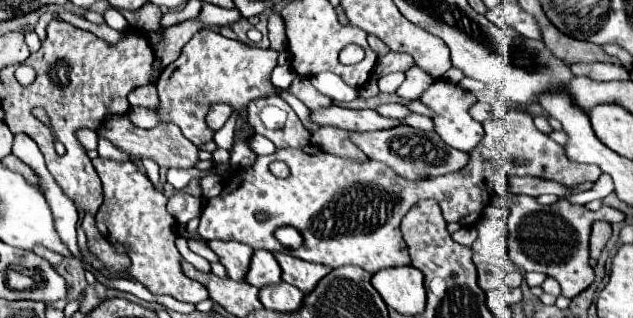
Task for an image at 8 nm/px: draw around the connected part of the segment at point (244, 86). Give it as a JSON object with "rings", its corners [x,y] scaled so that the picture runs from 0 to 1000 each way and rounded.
{"rings":[[[319,94],[303,113],[303,126],[288,151],[278,195],[262,208],[246,258],[250,270],[250,340],[205,340],[205,377],[218,403],[246,403],[250,390],[278,390],[303,453],[319,459],[338,434],[338,409],[325,390],[325,352],[332,327],[363,327],[370,358],[385,358],[398,314],[439,296],[439,277],[427,258],[427,233],[436,208],[439,164],[423,151],[404,151],[363,126],[338,94]]]}

